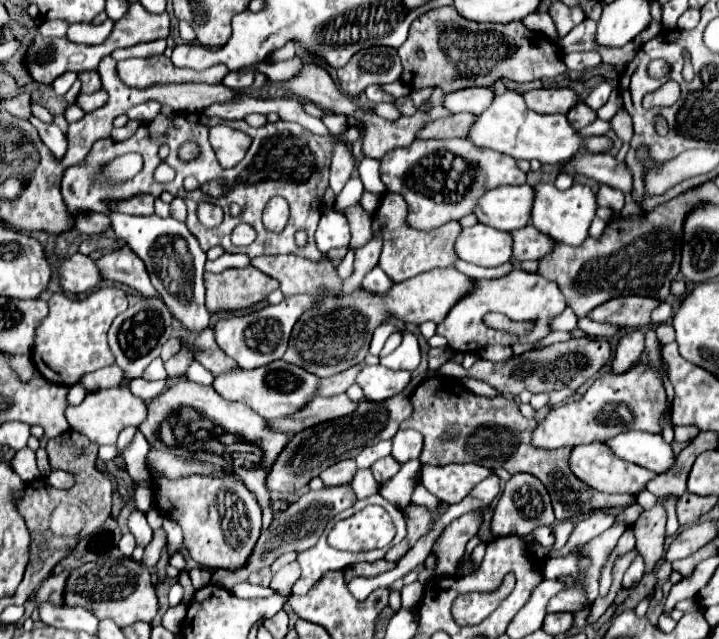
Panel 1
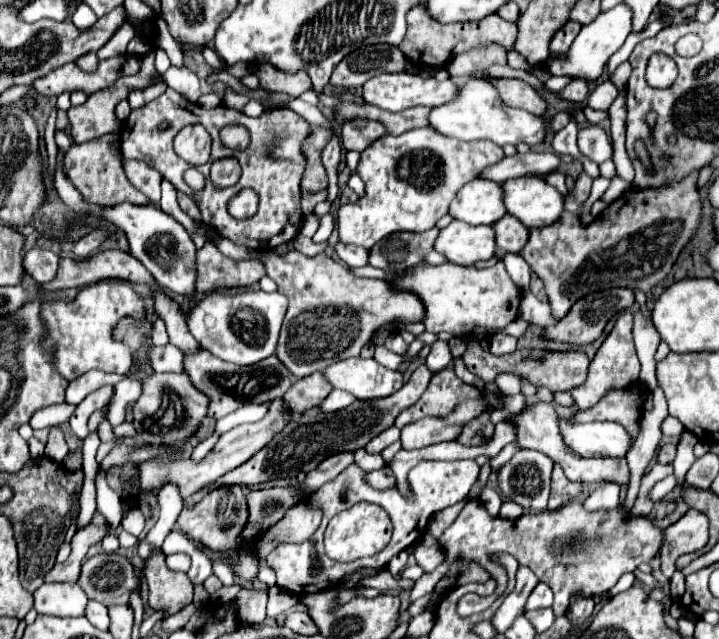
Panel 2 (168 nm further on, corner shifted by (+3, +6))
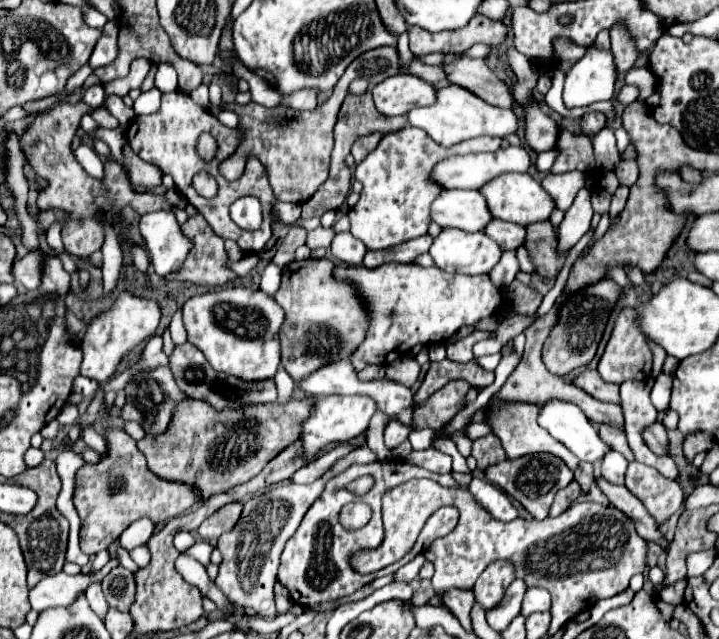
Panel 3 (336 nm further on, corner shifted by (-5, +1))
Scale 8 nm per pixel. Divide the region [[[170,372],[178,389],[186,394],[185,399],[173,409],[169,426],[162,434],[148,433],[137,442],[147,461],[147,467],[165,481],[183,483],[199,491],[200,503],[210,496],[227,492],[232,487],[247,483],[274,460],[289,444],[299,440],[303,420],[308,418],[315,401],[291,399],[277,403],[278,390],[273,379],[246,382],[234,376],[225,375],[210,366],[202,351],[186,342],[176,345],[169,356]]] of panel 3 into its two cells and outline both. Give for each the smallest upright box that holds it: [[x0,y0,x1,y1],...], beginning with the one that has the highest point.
[[169,342,278,410],[137,398,315,503]]

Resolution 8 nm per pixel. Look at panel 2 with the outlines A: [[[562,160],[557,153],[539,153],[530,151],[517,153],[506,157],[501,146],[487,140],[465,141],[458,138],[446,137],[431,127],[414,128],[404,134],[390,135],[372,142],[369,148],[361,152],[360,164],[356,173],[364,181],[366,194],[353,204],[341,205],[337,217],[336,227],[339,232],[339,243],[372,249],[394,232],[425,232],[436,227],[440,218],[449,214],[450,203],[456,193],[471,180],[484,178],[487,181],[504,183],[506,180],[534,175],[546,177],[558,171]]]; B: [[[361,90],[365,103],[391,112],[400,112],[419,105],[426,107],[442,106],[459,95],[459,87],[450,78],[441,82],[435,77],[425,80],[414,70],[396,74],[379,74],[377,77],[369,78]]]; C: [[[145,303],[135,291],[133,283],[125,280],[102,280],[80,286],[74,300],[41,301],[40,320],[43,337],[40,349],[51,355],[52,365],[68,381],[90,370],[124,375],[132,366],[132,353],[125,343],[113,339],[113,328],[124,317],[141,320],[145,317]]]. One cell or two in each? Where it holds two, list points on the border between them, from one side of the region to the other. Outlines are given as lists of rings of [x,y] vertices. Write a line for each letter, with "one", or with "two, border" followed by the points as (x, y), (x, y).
A: two, border (505, 157), (487, 166), (478, 174), (479, 176)
B: one
C: one

